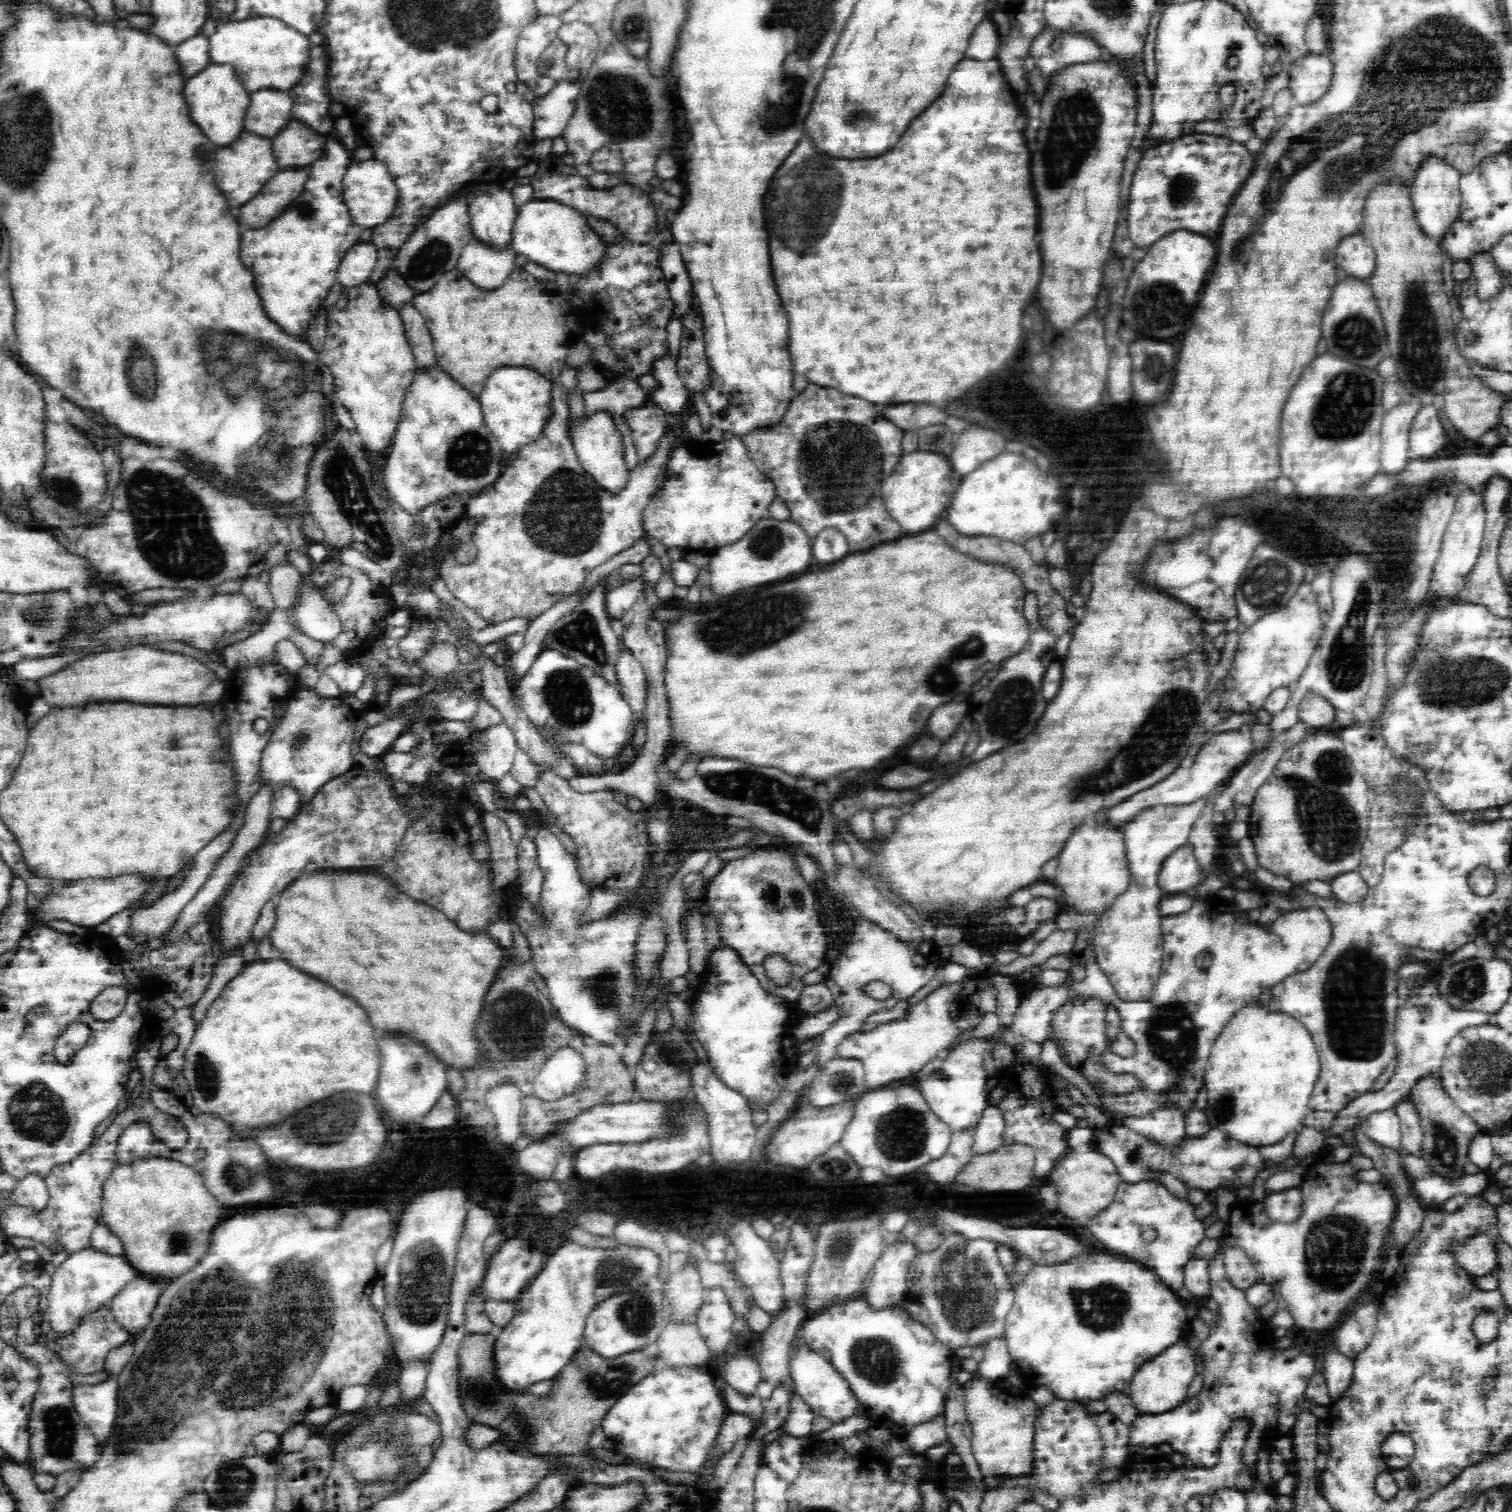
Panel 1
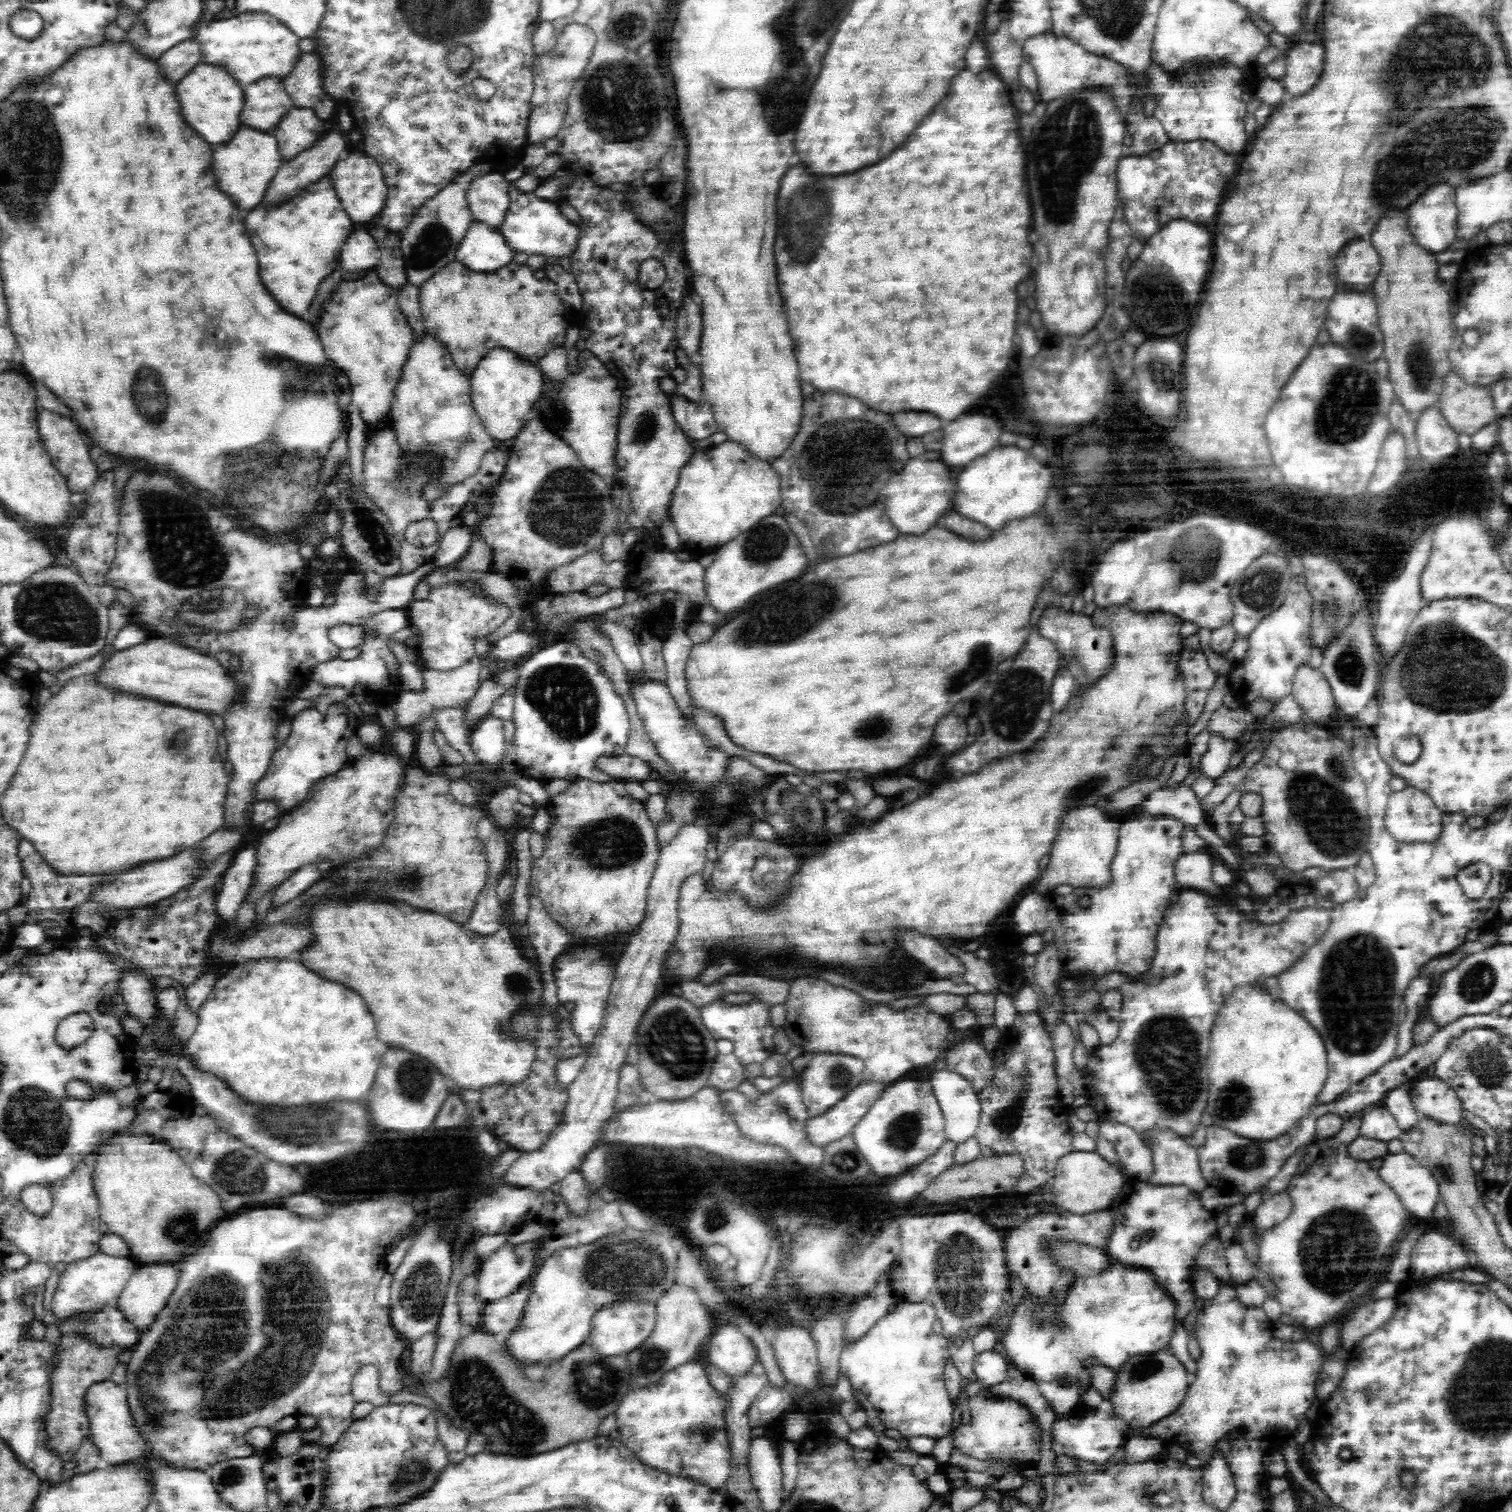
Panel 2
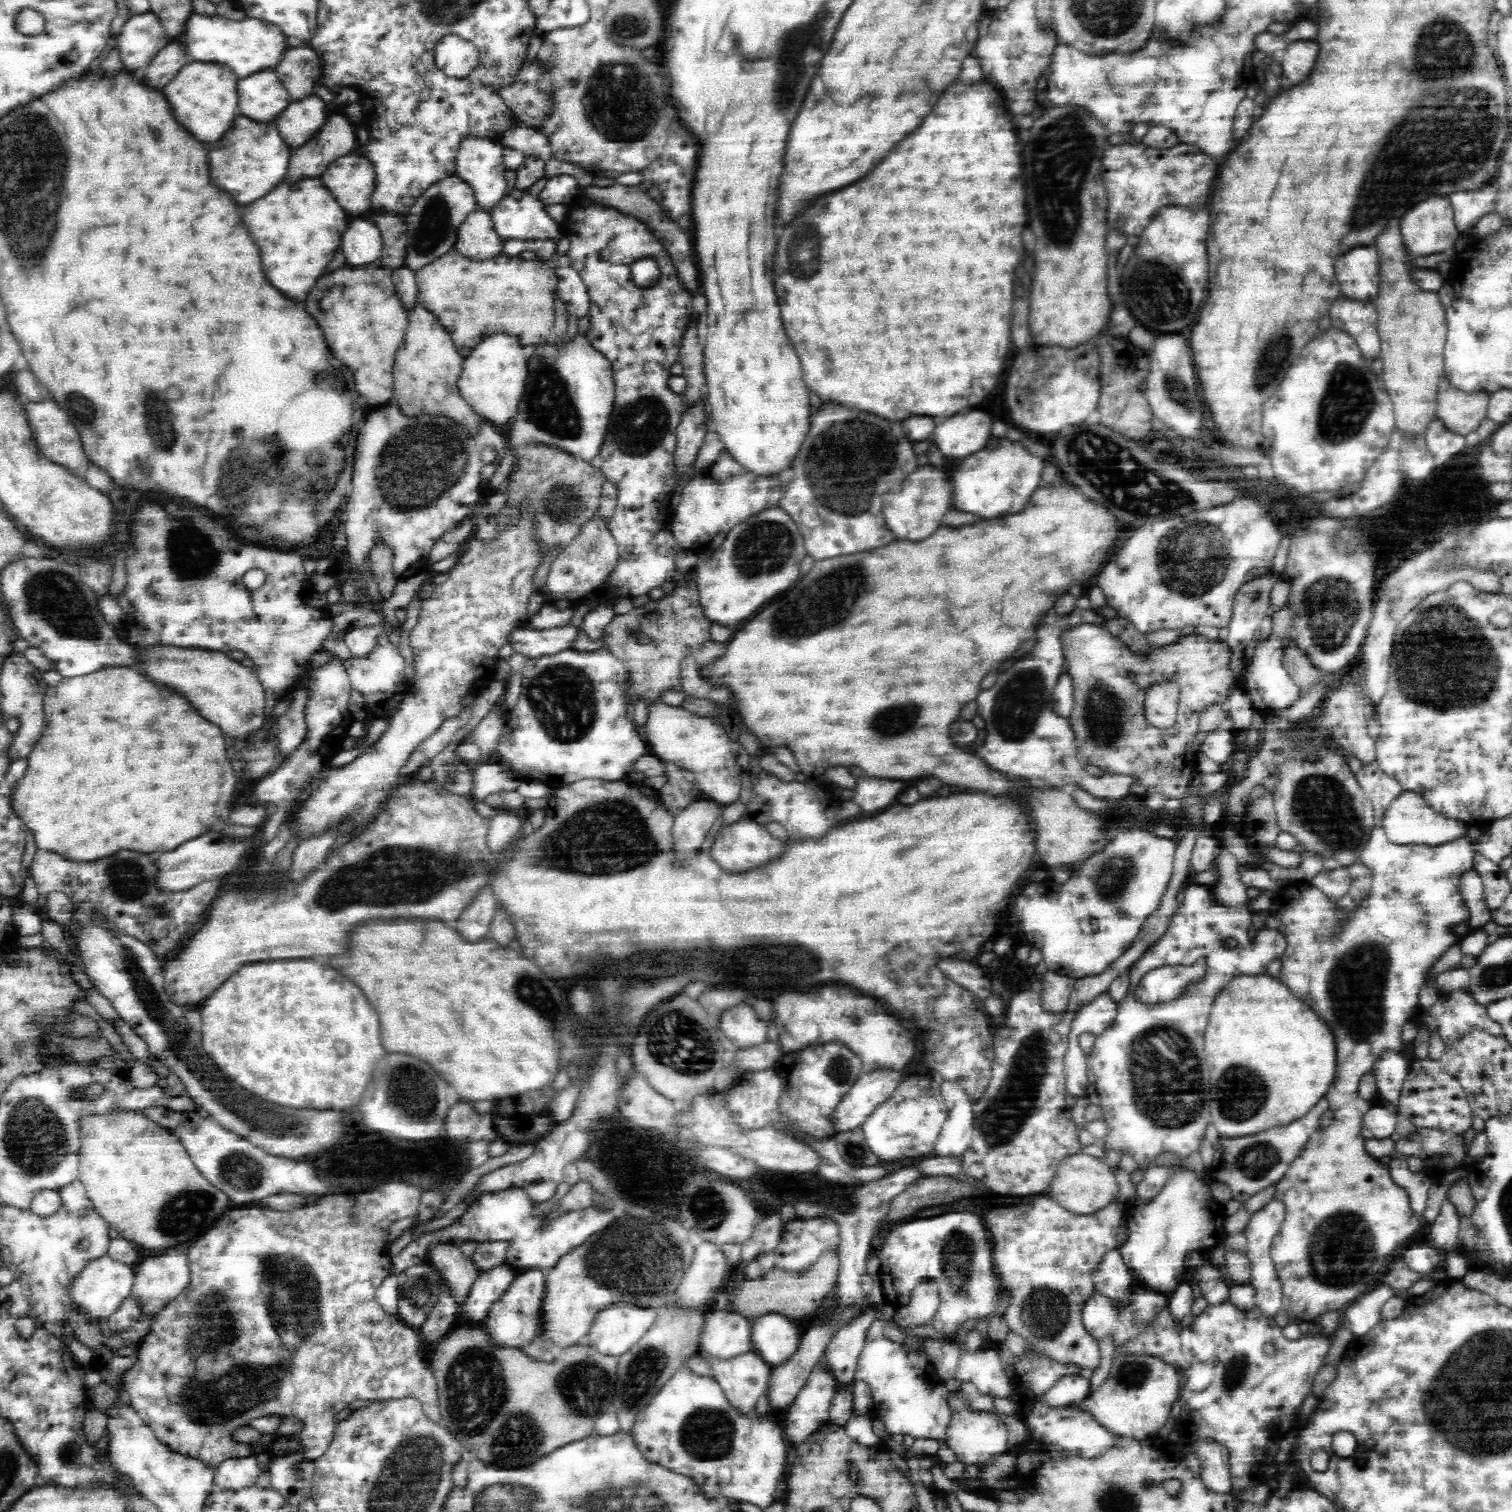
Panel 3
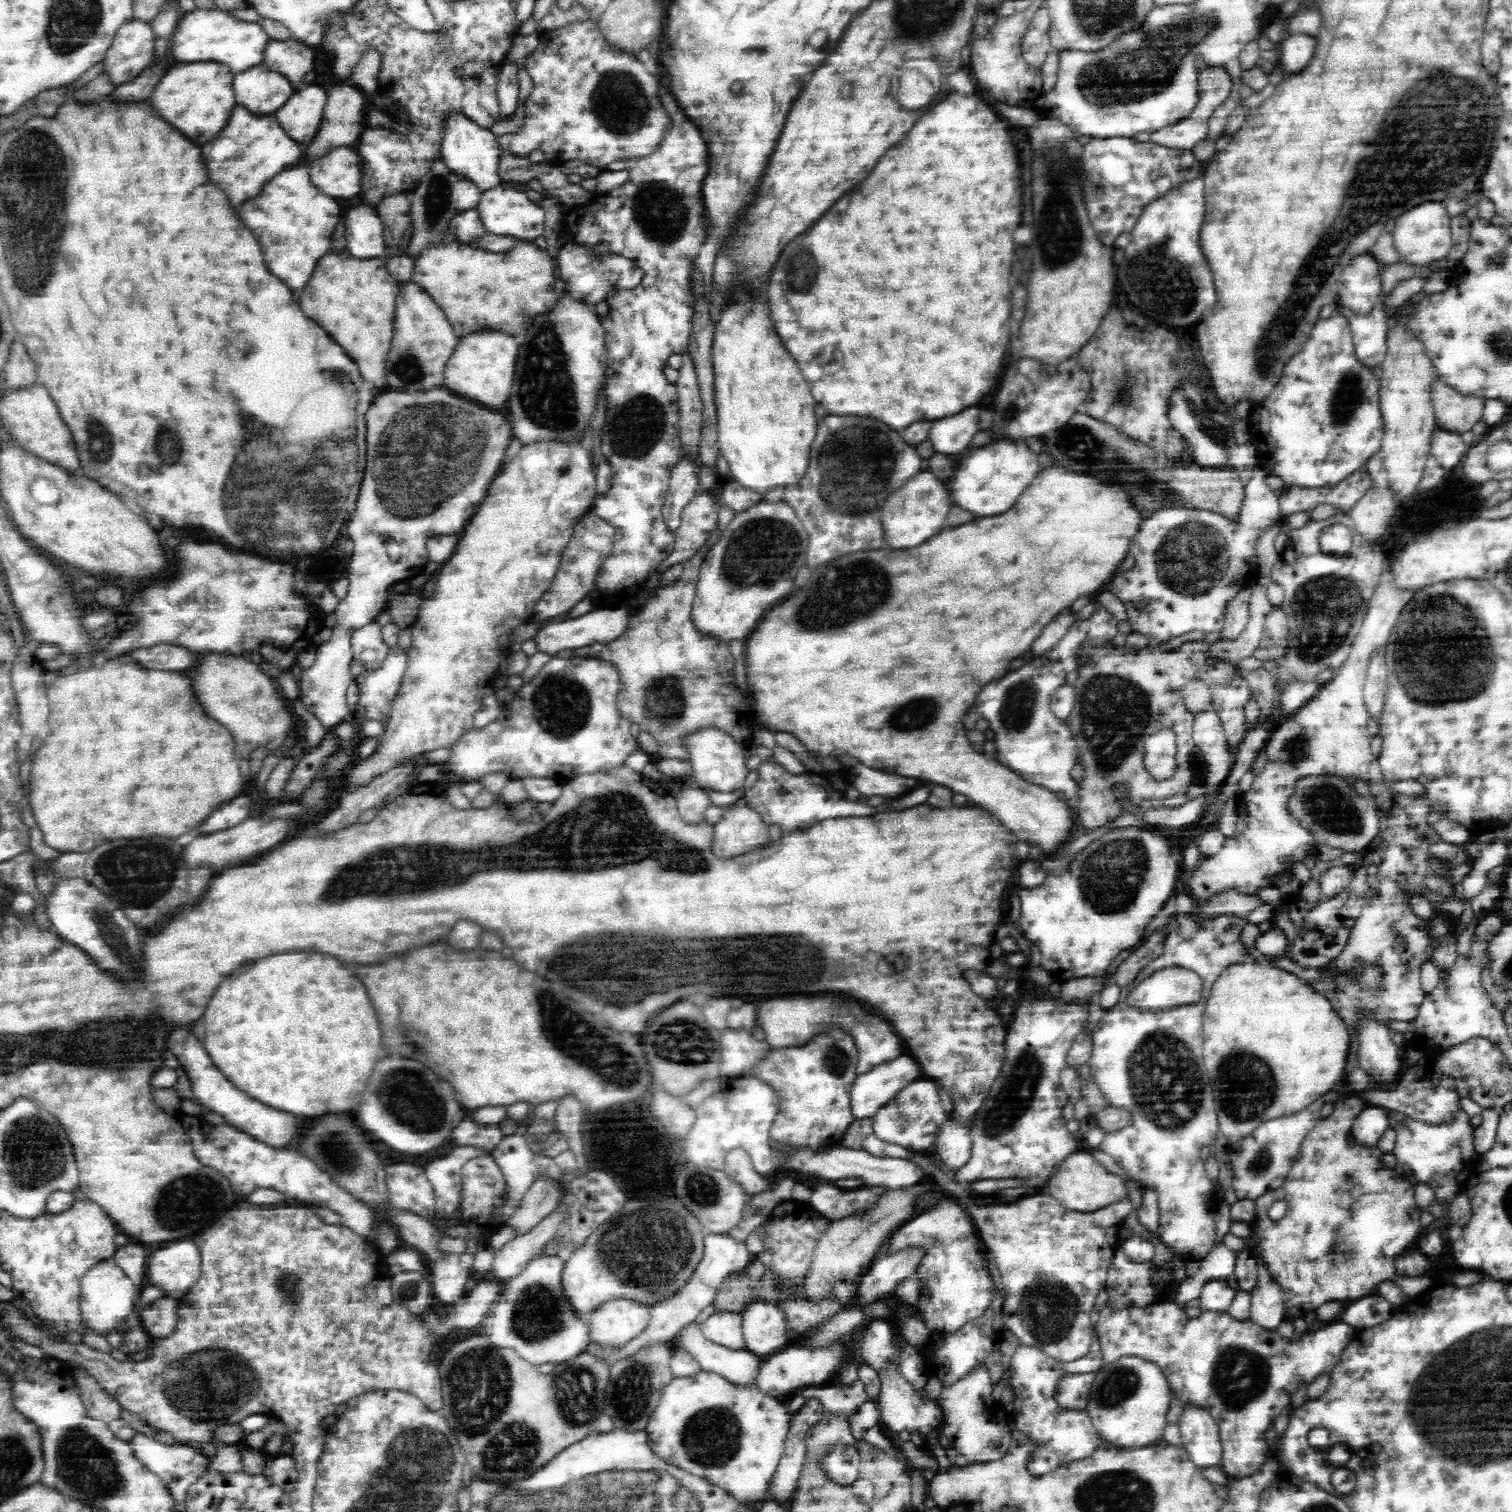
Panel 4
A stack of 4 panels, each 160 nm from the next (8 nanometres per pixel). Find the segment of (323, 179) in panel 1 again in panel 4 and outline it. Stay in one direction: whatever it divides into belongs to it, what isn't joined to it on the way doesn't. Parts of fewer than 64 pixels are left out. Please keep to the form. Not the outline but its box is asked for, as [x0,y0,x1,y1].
[238,163,343,290]

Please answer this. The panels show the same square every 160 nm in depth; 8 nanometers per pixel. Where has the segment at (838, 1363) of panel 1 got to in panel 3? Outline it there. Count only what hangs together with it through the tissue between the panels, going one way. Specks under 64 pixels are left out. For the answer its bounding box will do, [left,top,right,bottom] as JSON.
[855,1281,951,1442]

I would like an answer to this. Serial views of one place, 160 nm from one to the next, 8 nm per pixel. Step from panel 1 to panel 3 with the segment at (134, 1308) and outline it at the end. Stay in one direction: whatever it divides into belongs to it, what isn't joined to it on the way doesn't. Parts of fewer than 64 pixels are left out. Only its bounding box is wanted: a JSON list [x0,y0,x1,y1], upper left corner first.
[131,1250,190,1316]

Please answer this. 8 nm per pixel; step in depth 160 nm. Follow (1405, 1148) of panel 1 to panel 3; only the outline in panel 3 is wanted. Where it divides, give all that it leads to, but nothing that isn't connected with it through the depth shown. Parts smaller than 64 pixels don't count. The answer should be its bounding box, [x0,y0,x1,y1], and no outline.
[1371,1051,1409,1114]

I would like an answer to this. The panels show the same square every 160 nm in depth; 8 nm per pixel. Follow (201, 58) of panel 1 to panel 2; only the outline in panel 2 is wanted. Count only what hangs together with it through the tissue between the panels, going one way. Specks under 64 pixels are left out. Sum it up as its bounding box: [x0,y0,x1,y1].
[158,38,201,82]

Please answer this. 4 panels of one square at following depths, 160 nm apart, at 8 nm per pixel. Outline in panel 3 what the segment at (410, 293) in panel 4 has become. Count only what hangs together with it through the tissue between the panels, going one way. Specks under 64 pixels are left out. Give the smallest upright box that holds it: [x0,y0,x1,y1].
[389,304,482,429]

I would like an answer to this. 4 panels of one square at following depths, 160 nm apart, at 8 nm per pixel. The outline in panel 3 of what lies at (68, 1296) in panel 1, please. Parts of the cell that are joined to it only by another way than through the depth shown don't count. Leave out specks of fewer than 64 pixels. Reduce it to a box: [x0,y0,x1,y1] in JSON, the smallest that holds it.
[69,1256,134,1322]

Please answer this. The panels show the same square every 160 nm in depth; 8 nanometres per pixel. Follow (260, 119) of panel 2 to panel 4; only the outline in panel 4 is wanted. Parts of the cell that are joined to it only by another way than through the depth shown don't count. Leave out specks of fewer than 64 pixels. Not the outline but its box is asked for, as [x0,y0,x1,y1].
[234,62,294,114]

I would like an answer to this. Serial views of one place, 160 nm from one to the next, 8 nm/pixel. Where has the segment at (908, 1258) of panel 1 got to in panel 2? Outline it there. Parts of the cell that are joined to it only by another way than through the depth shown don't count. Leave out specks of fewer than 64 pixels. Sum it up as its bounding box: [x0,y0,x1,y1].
[845,1269,900,1338]

